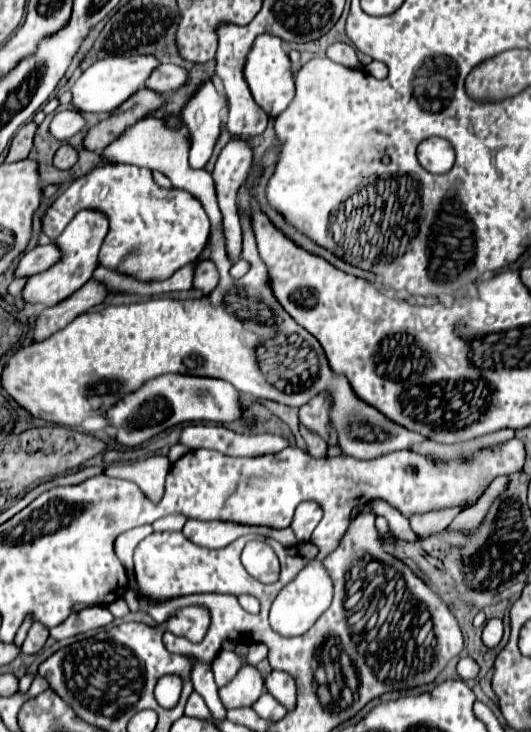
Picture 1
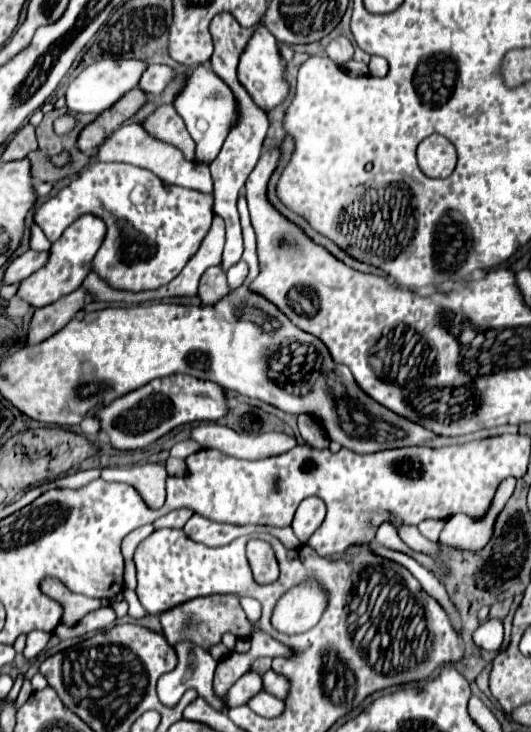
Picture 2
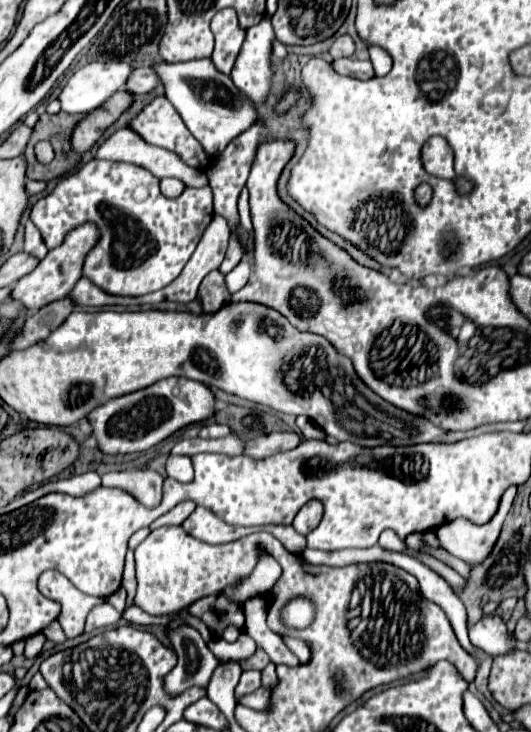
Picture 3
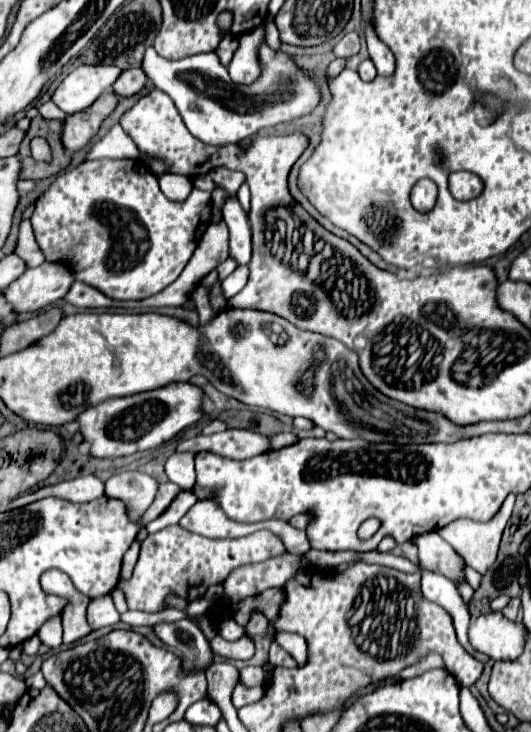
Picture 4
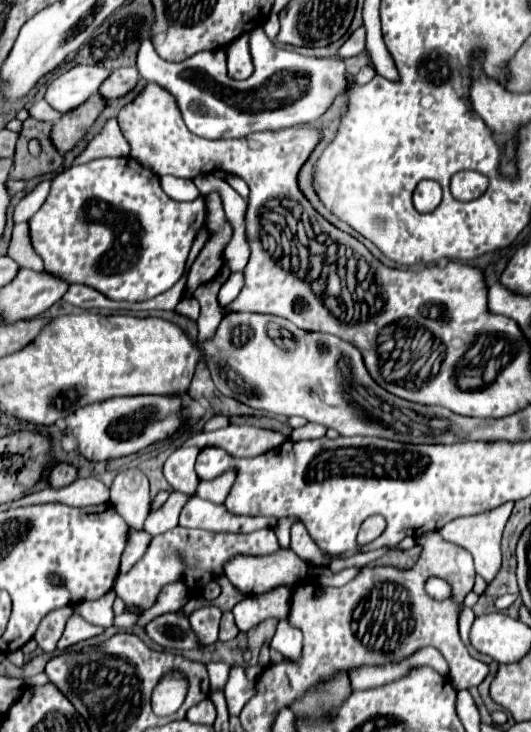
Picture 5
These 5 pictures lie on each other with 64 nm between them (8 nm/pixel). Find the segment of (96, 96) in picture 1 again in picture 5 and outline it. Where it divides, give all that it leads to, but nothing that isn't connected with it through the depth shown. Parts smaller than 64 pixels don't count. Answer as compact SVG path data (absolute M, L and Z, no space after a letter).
M74 66L48 84L44 100L64 114L68 108L76 108L76 104L82 104L88 96L96 94L108 74L110 70L100 66Z

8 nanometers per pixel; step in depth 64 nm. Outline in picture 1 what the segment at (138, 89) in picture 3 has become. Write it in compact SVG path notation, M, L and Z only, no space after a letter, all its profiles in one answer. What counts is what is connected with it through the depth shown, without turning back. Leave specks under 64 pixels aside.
M160 64L146 80L146 88L158 94L170 94L186 82L186 70L176 64Z

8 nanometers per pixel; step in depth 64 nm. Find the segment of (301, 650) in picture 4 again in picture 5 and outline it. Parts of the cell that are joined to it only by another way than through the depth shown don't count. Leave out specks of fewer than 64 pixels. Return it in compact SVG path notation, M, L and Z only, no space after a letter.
M288 618L280 620L278 622L278 628L276 628L276 634L272 638L272 650L280 652L282 656L286 658L294 658L300 656L300 644L302 644L302 632L300 628L292 626Z

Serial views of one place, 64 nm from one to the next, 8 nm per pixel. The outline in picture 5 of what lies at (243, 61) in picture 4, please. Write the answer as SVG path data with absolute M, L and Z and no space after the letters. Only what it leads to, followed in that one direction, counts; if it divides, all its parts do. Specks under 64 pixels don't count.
M248 34L238 36L228 48L228 76L232 80L246 80L252 74L252 56L248 50Z

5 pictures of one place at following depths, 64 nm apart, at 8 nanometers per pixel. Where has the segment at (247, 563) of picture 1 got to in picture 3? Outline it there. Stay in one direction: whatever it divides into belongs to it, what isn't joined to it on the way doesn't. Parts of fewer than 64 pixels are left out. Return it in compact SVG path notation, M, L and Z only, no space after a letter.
M264 554L256 564L256 568L252 570L252 574L248 574L236 586L227 587L223 593L230 600L242 604L242 600L266 594L278 582L280 576L282 576L282 566L270 554Z

